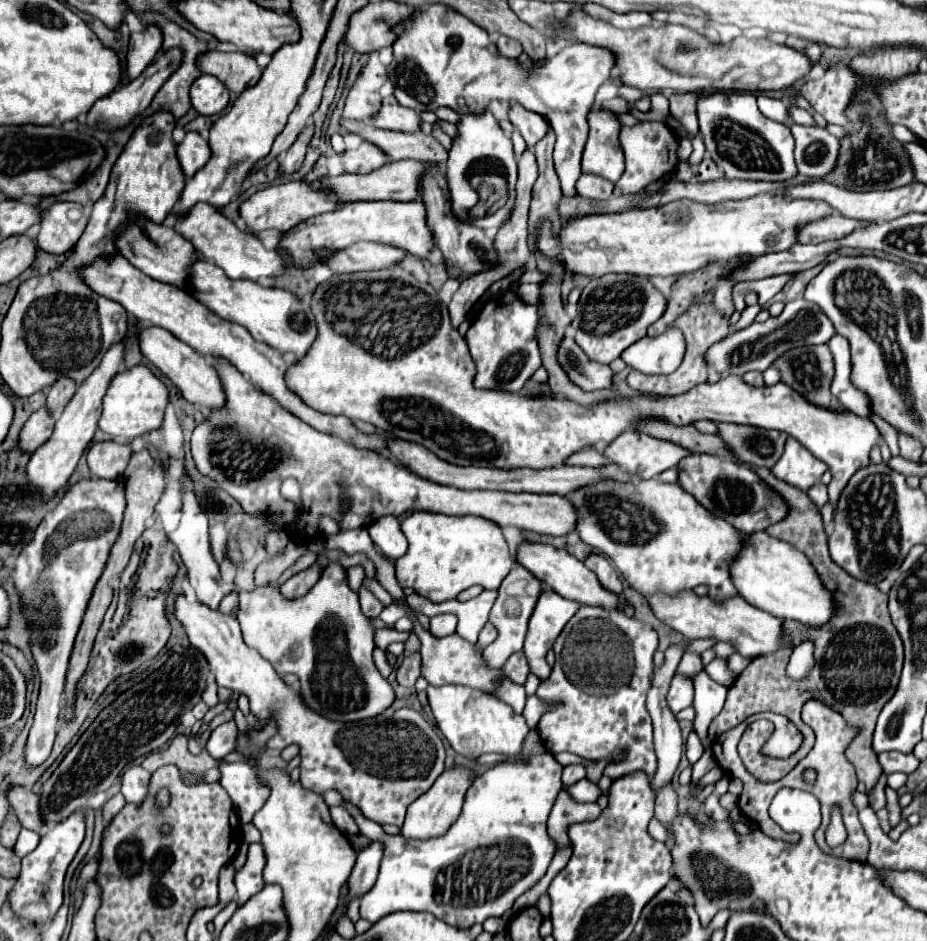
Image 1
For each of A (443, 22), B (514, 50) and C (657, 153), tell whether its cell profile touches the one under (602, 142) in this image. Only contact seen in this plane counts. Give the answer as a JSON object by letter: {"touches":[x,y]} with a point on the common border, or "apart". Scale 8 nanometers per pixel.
{"A":{"touches":[586,139]},"B":"apart","C":{"touches":[624,155]}}

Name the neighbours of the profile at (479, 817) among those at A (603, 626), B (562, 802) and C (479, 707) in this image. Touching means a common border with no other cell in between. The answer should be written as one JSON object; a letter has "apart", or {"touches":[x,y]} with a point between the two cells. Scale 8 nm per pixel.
{"A":{"touches":[543,742]},"B":{"touches":[547,819]},"C":{"touches":[522,745]}}

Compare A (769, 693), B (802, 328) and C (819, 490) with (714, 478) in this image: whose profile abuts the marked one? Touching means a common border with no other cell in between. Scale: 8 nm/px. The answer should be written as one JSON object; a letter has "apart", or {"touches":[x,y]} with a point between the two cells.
{"A":{"touches":[774,491]},"B":"apart","C":"apart"}

